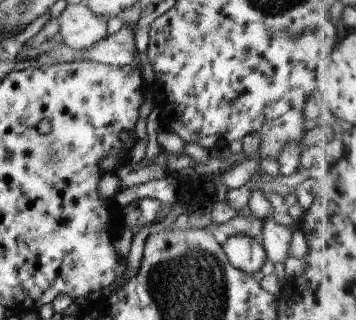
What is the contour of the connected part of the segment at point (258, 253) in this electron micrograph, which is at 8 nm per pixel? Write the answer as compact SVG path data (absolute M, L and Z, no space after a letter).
M243 235L227 237L222 251L230 265L251 275L261 268L266 259L262 245Z

